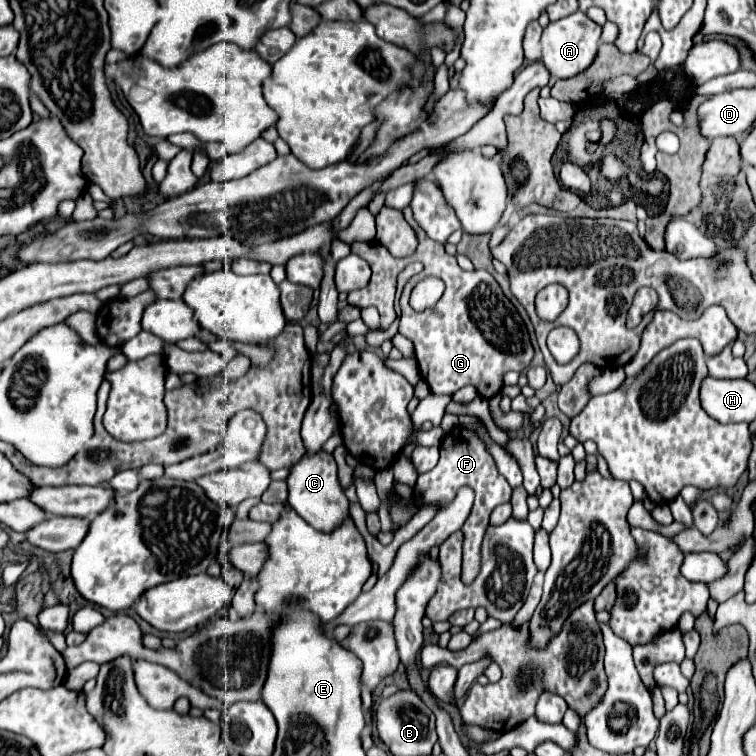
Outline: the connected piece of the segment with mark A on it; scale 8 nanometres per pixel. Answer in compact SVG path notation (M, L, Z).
M575 12L567 18L561 18L557 22L551 22L543 30L543 64L555 78L573 78L587 70L593 60L597 58L597 50L601 44L601 26L593 22L585 12Z

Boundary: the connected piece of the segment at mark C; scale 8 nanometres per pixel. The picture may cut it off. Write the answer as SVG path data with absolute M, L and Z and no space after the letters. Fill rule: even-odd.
M319 452L319 454L313 454L309 458L301 458L291 468L291 474L287 478L287 484L289 484L289 504L293 506L293 510L301 518L305 518L313 528L317 528L321 532L333 532L347 518L351 518L351 514L349 514L349 500L347 500L345 492L339 486L337 471L338 468L333 454Z

